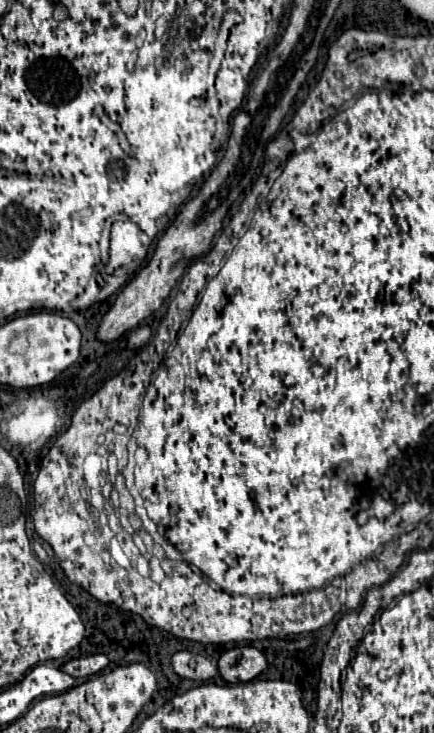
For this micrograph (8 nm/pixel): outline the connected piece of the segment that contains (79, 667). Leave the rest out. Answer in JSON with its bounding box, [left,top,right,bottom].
[59,655,109,679]

